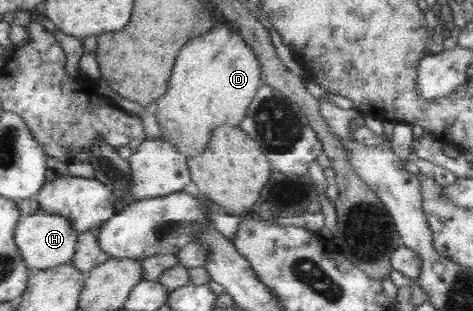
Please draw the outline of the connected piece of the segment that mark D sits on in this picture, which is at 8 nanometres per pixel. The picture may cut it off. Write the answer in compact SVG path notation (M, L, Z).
M228 25L214 27L202 38L192 40L184 50L180 52L180 58L176 60L176 70L172 76L172 86L169 86L168 94L158 102L155 117L161 131L161 138L175 143L180 151L187 157L196 157L207 149L211 142L214 130L223 125L239 126L248 116L252 102L259 93L263 82L263 65L255 50L248 46L239 31L232 31Z

